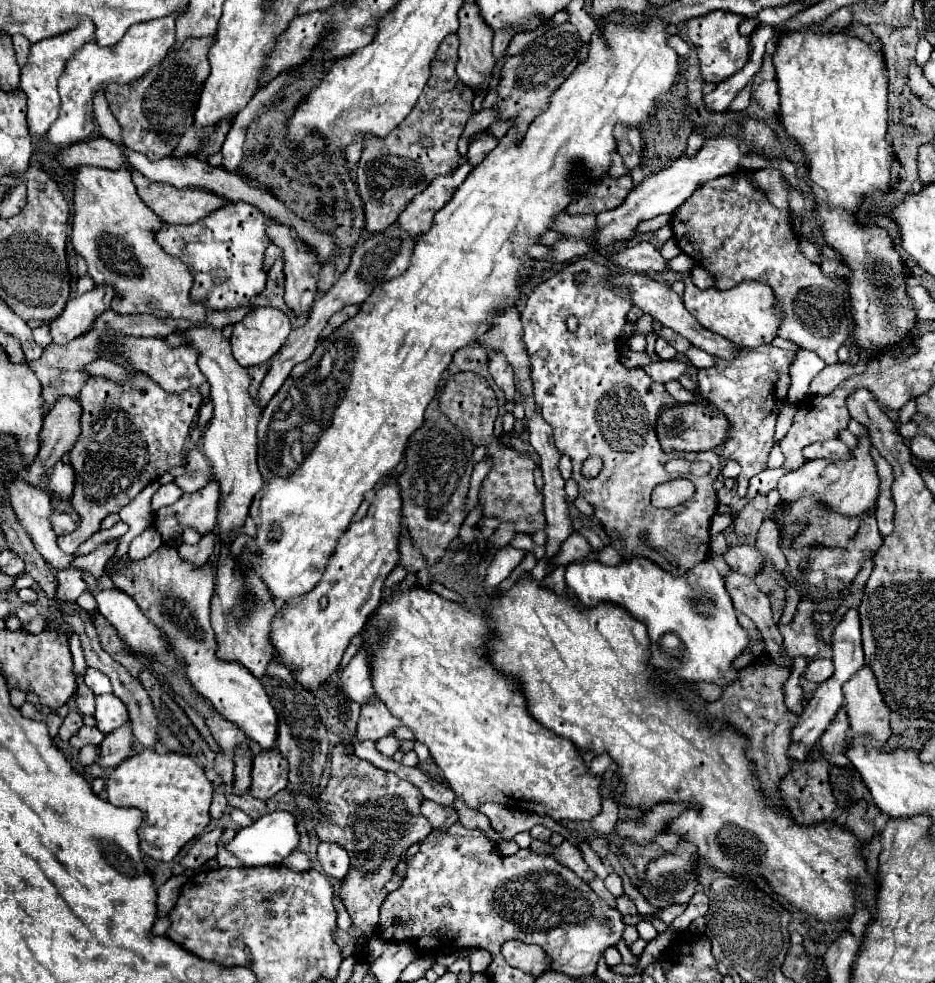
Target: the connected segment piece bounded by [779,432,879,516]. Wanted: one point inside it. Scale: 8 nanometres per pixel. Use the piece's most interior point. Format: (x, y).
(851, 487)

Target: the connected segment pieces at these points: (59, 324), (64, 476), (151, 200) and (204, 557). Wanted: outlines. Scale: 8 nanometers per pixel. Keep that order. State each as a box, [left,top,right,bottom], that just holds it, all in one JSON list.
[[49,284,115,344],[49,462,73,498],[131,172,223,224],[177,534,215,568]]

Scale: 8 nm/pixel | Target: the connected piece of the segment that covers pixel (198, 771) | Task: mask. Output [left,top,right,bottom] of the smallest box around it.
[107,748,213,862]

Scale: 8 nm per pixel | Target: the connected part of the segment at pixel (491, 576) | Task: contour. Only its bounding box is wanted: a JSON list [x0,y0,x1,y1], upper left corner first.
[485,546,525,588]

